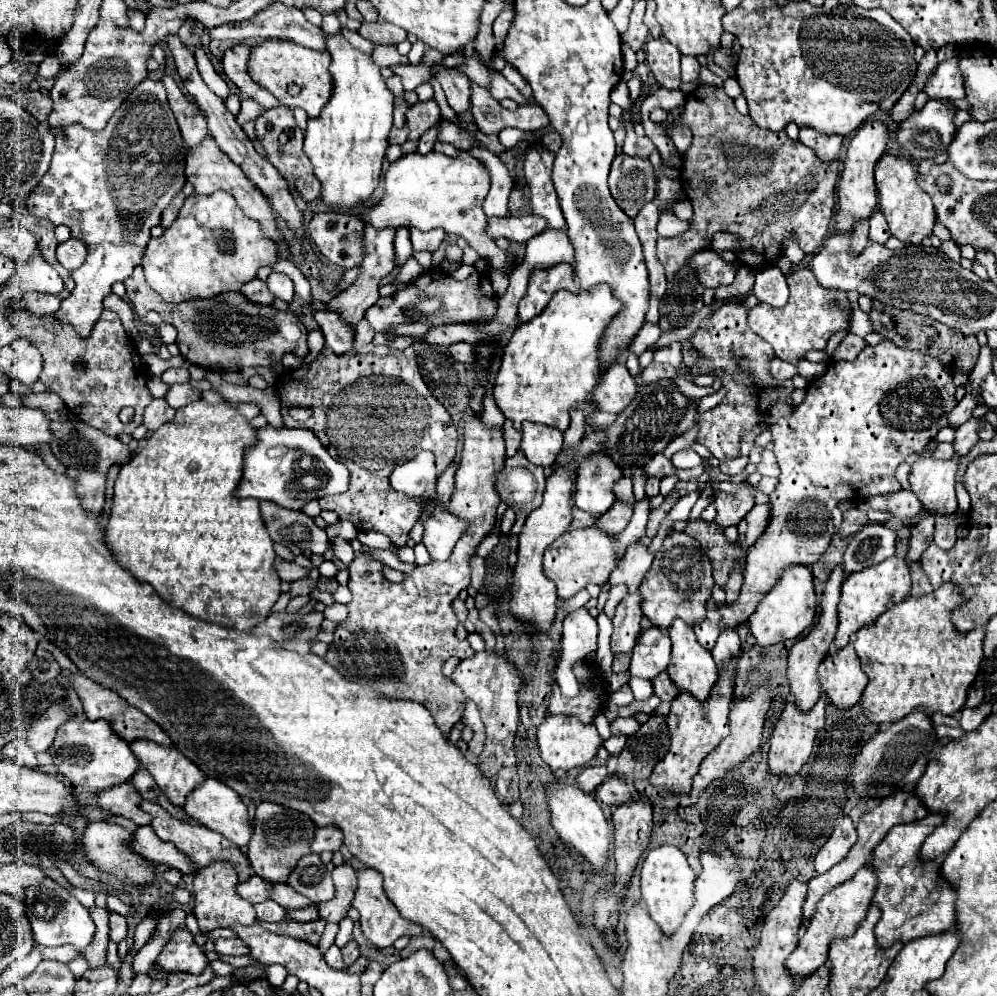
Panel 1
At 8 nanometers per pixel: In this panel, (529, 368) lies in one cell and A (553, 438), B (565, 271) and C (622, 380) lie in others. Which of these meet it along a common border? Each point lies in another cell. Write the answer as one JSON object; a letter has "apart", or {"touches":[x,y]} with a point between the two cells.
{"A":{"touches":[540,423]},"B":{"touches":[549,302]},"C":{"touches":[595,386]}}

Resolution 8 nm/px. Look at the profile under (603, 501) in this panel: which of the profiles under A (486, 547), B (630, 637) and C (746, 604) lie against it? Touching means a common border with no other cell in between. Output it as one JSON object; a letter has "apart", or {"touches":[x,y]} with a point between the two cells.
{"A":"apart","B":"apart","C":"apart"}

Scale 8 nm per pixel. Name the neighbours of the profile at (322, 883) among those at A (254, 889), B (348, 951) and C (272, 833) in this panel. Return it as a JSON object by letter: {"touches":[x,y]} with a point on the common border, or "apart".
{"A":"apart","B":"apart","C":{"touches":[296,865]}}

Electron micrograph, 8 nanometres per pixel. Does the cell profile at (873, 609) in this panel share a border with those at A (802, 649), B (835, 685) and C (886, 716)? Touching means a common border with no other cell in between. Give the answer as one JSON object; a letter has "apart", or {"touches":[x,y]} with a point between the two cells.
{"A":{"touches":[837,608]},"B":{"touches":[848,642]},"C":{"touches":[881,614]}}

